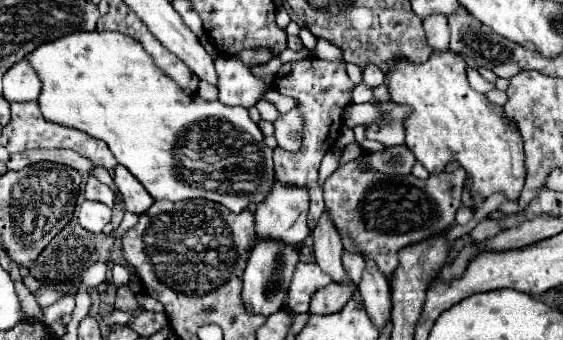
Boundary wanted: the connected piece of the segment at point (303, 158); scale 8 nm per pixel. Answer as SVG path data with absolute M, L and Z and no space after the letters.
M305 57L293 63L283 63L281 69L275 75L275 87L279 87L279 93L289 95L297 99L297 109L303 117L303 143L299 151L285 151L285 149L273 149L273 161L275 161L275 177L287 185L305 185L309 187L309 229L315 227L321 213L325 210L323 189L317 185L317 171L323 155L331 149L335 143L339 131L341 131L341 115L343 109L351 101L353 81L349 79L343 63L333 61L321 61L317 57Z

